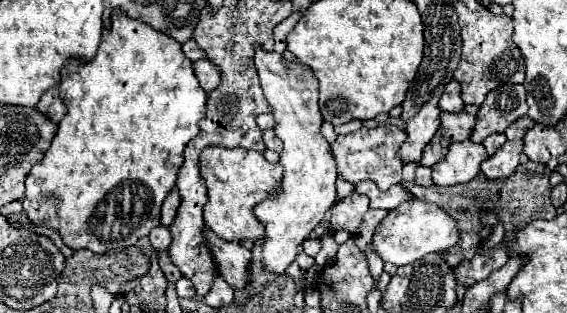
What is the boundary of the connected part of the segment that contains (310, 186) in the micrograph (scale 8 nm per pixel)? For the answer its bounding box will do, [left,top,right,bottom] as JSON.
[255,50,337,274]

